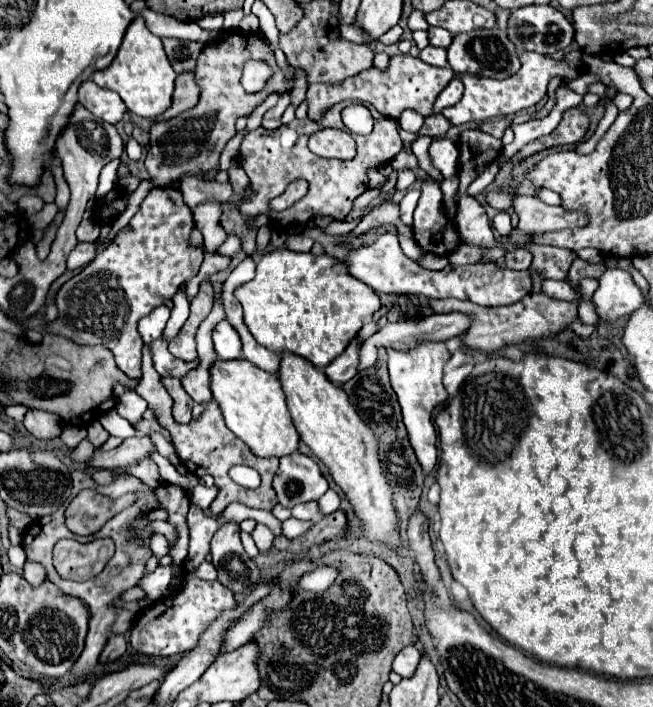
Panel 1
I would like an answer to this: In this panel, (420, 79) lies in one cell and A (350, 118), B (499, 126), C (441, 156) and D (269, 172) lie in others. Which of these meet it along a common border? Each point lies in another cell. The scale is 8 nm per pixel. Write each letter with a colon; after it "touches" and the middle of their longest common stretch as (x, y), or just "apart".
A: touches (360, 102)
B: apart
C: apart
D: touches (326, 110)

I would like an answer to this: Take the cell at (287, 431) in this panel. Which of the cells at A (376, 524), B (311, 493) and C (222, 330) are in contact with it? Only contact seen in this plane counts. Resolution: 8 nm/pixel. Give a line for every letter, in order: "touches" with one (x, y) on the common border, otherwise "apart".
A: touches (287, 407)
B: touches (288, 454)
C: touches (229, 359)

